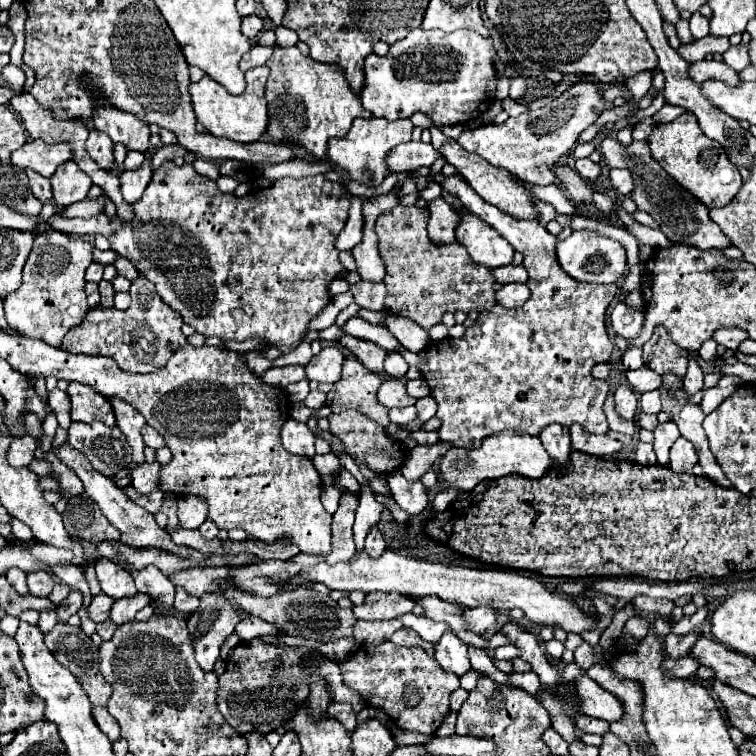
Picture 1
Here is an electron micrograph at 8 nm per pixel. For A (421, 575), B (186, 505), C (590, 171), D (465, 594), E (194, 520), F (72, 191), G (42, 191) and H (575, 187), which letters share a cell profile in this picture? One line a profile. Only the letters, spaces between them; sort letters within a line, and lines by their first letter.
A D
B E
C
F
G
H

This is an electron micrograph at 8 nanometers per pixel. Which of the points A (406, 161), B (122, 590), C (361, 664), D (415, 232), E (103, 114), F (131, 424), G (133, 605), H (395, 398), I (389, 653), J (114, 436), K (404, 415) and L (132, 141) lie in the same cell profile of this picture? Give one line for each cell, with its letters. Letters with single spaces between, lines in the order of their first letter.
A
B
C I
D
E L
F
G
H
J
K

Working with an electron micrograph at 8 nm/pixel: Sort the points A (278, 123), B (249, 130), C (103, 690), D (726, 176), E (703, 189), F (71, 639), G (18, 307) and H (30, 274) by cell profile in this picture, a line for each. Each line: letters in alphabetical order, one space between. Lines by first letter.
A
B
C F
D E
G H

